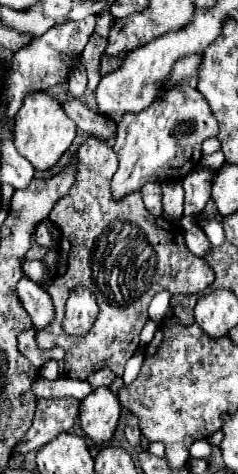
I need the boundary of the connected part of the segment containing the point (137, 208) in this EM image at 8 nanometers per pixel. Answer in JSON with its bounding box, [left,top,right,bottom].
[37,138,213,380]

